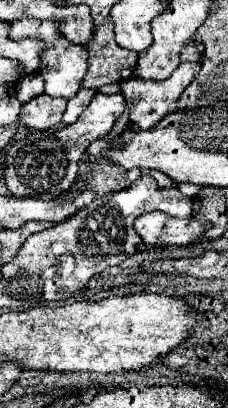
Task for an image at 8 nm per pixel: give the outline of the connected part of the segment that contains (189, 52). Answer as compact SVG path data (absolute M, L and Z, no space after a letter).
M192 39L192 41L188 41L188 45L184 47L184 53L180 55L180 59L182 61L194 61L196 65L200 65L202 63L202 51L198 51L196 49L196 39Z

